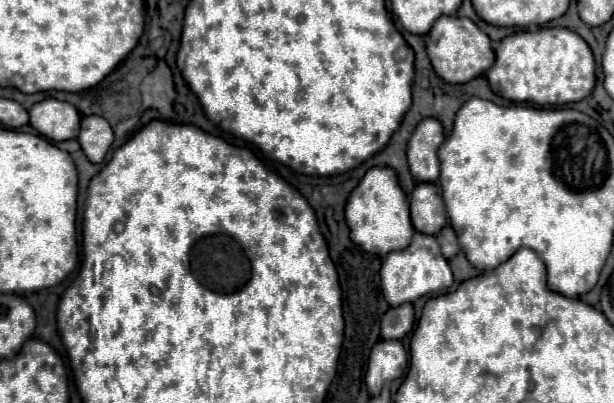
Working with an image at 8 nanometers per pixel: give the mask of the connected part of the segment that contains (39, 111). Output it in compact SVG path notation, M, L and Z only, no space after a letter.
M47 98L29 110L29 118L31 126L53 142L75 140L79 134L81 114L69 102Z

